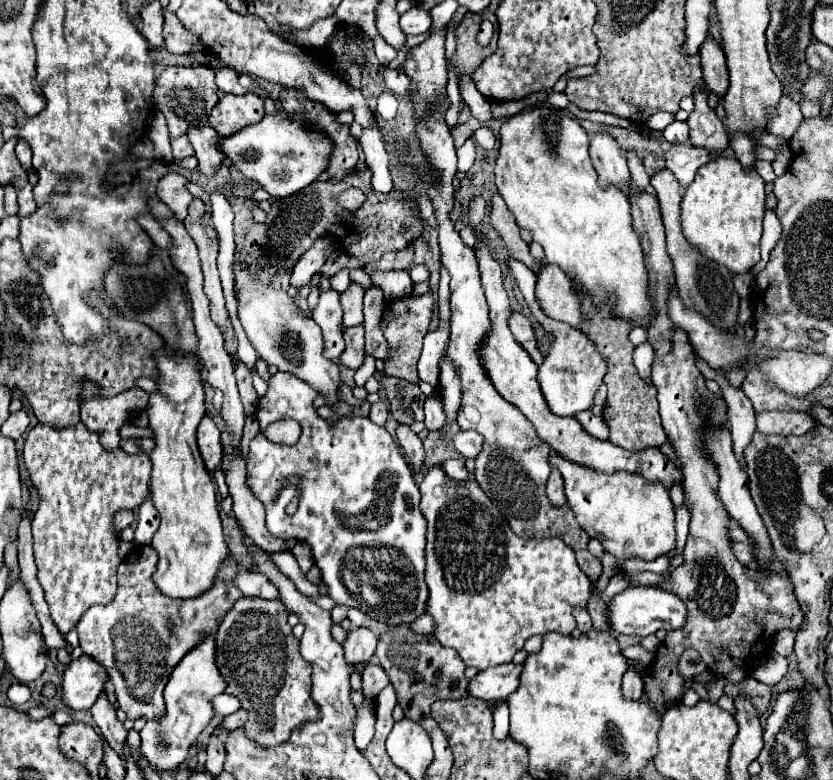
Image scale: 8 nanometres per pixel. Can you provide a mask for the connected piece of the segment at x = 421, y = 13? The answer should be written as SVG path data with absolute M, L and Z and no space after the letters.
M418 6L412 8L412 10L408 10L408 12L404 12L404 14L400 16L400 28L402 28L402 32L404 32L406 36L422 34L422 32L426 32L426 30L430 28L430 24L432 24L430 14L428 14L426 10L418 8Z

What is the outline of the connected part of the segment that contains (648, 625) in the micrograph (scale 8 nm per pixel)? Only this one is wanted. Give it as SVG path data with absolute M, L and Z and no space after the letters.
M634 586L626 588L624 592L616 594L608 604L608 624L614 634L636 634L636 636L650 636L658 630L670 630L680 628L686 620L686 608L684 602L680 602L678 596L664 592L656 586Z

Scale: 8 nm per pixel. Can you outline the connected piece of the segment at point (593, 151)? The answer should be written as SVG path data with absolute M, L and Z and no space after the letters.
M598 132L590 142L590 156L598 172L600 188L616 186L618 190L624 190L628 186L630 182L628 164L612 136L608 136L606 132Z

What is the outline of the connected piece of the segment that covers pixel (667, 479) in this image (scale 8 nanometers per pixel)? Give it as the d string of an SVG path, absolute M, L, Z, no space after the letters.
M482 242L478 244L476 252L478 252L480 274L482 274L482 286L484 286L484 292L488 298L488 306L490 306L490 320L492 320L492 330L480 348L480 356L482 356L484 368L488 370L488 376L490 376L494 388L500 392L500 396L504 400L508 400L510 404L518 406L518 410L534 424L538 438L548 442L558 456L562 456L570 462L576 462L576 464L586 466L586 468L594 468L598 472L624 470L624 472L640 474L648 482L664 484L668 490L674 484L682 484L682 472L658 448L648 448L644 452L624 452L624 448L612 444L610 440L598 440L598 438L590 436L576 418L572 418L572 416L562 418L562 416L556 416L550 412L550 408L548 408L548 404L540 392L538 380L536 380L536 368L538 366L532 362L528 352L514 340L514 336L508 328L508 316L512 314L512 310L510 310L510 298L508 298L504 284L502 284L500 264L490 256L488 248Z

